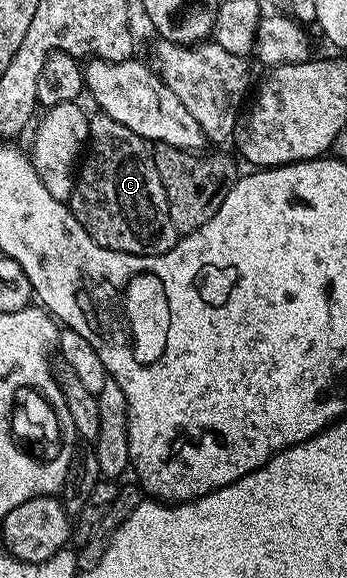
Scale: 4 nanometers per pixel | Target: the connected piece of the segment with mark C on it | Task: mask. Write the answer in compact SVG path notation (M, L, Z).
M103 112L94 114L89 117L87 148L67 202L70 211L99 247L140 257L169 253L177 245L179 234L175 223L171 223L150 142Z

